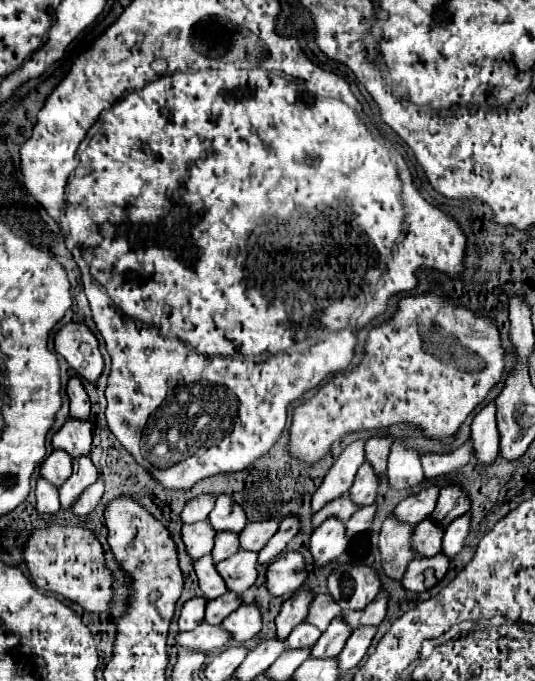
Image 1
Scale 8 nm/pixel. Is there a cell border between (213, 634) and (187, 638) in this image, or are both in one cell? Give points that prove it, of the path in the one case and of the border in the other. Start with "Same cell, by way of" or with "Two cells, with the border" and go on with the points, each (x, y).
Same cell, by way of (191, 642)

